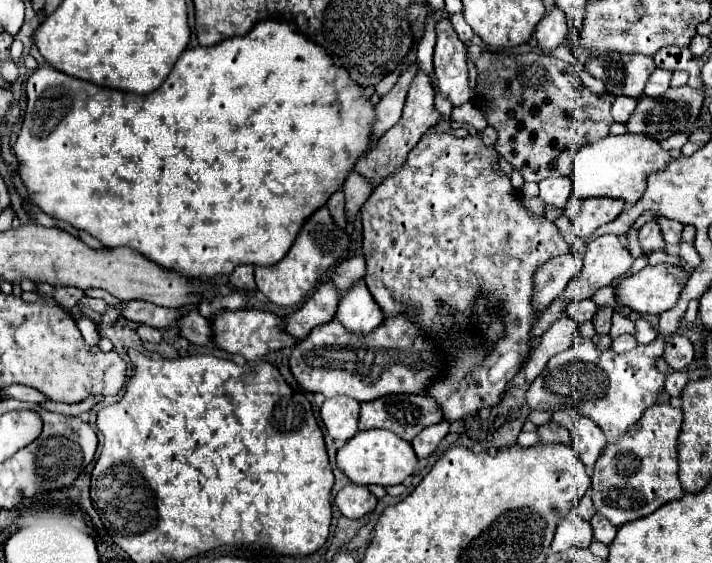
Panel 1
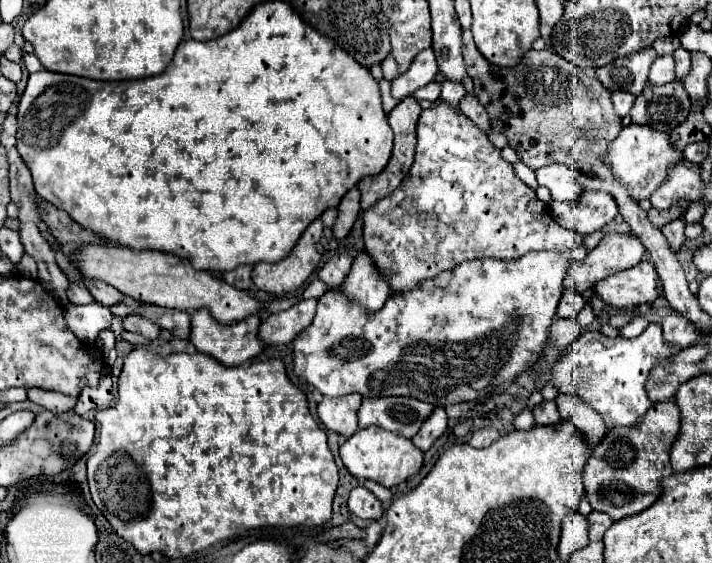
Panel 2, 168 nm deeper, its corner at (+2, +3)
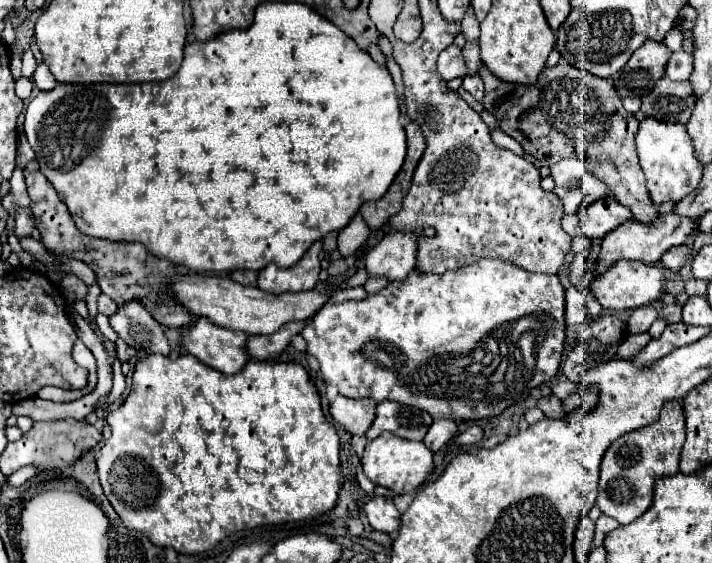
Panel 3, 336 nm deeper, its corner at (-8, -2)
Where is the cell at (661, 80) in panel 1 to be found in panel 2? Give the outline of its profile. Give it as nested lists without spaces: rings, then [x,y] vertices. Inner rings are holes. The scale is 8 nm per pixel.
[[[672,55],[658,57],[654,61],[654,65],[650,67],[650,83],[652,85],[666,85],[666,83],[672,83],[674,79],[676,79],[674,57]]]

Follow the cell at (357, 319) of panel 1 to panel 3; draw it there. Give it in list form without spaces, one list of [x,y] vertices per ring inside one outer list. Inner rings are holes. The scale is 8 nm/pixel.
[[[392,232],[366,254],[366,270],[370,278],[386,278],[388,282],[402,282],[414,268],[416,268],[414,234]]]

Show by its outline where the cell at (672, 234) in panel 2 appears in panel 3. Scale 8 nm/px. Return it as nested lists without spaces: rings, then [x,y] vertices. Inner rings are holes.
[[[680,244],[680,246],[676,246],[676,248],[670,248],[670,250],[660,258],[660,262],[662,262],[664,268],[668,268],[668,270],[672,270],[672,272],[678,272],[690,258],[692,258],[692,248],[688,248],[686,244]]]

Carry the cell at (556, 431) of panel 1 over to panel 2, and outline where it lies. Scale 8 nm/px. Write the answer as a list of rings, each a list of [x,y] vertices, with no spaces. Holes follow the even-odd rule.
[[[542,401],[540,405],[536,405],[532,409],[532,413],[534,413],[536,423],[542,423],[542,425],[556,425],[560,421],[560,415],[558,415],[554,401]]]

